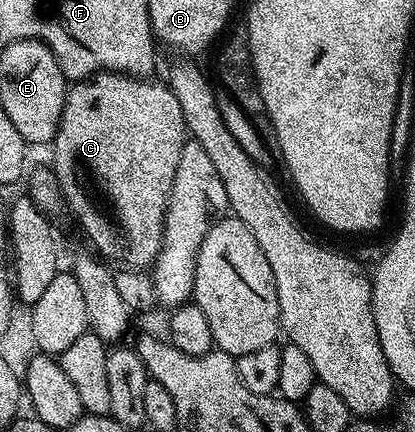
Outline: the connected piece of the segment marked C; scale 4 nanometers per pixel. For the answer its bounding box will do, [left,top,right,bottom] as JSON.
[51,71,187,271]

